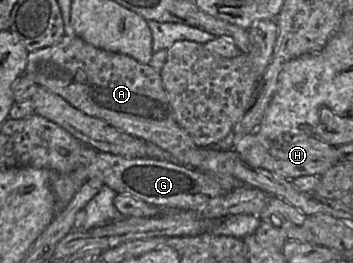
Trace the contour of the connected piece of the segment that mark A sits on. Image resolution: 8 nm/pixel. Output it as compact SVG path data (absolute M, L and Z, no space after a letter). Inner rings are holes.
M65 35L53 46L29 52L23 75L31 78L37 86L61 96L84 114L102 120L124 133L152 143L169 153L198 147L176 122L161 74L149 64L139 63L130 56L96 48L77 35Z

